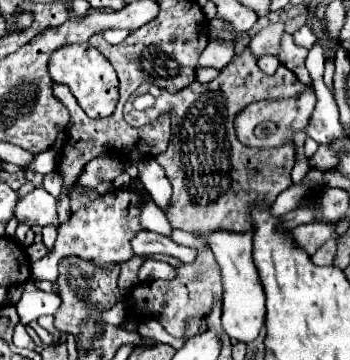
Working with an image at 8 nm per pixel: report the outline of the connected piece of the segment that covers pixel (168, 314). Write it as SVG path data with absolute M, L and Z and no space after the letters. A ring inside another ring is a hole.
M201 250L197 260L193 264L183 264L177 268L177 278L175 280L155 280L151 284L137 284L131 290L133 296L133 312L139 316L151 316L157 318L163 328L175 336L181 338L185 334L187 318L199 316L199 314L209 314L211 306L217 298L221 298L221 276L219 276L219 266L213 260L213 252Z

